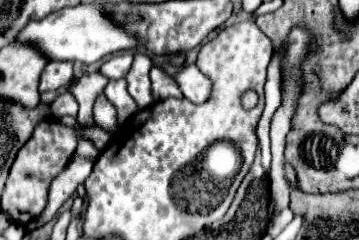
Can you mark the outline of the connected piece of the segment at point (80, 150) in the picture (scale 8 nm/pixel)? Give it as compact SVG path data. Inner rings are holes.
M80 139L78 147L76 147L76 155L80 155L80 157L92 157L92 161L94 161L98 157L98 149L92 145L92 141Z

